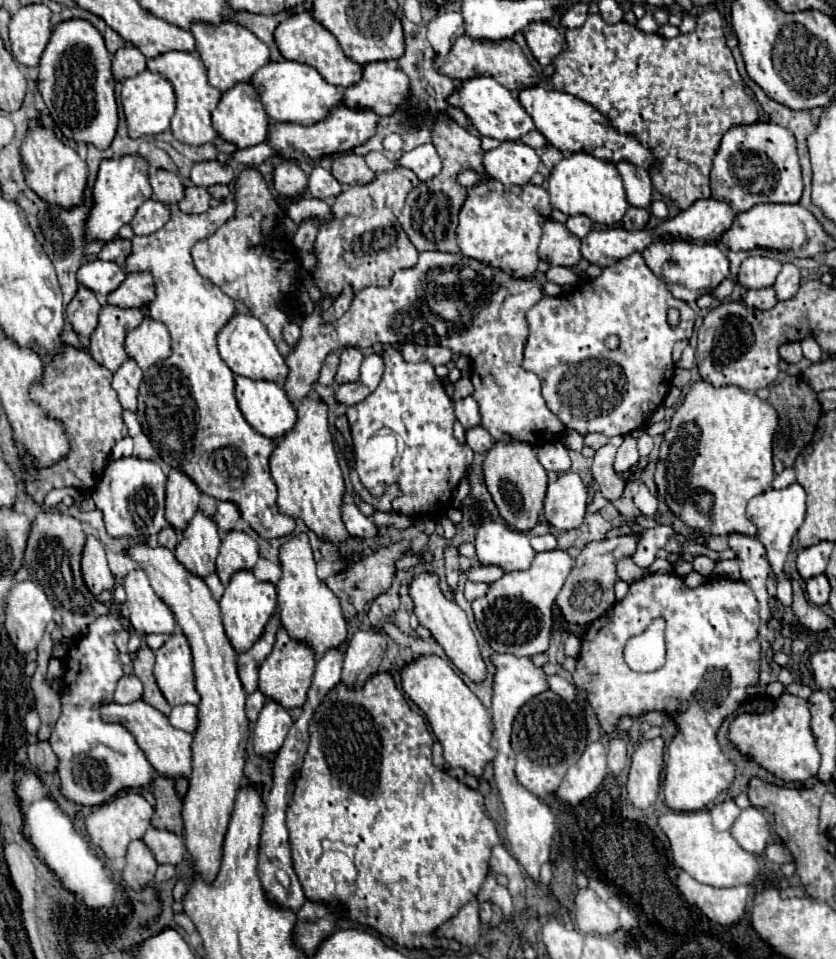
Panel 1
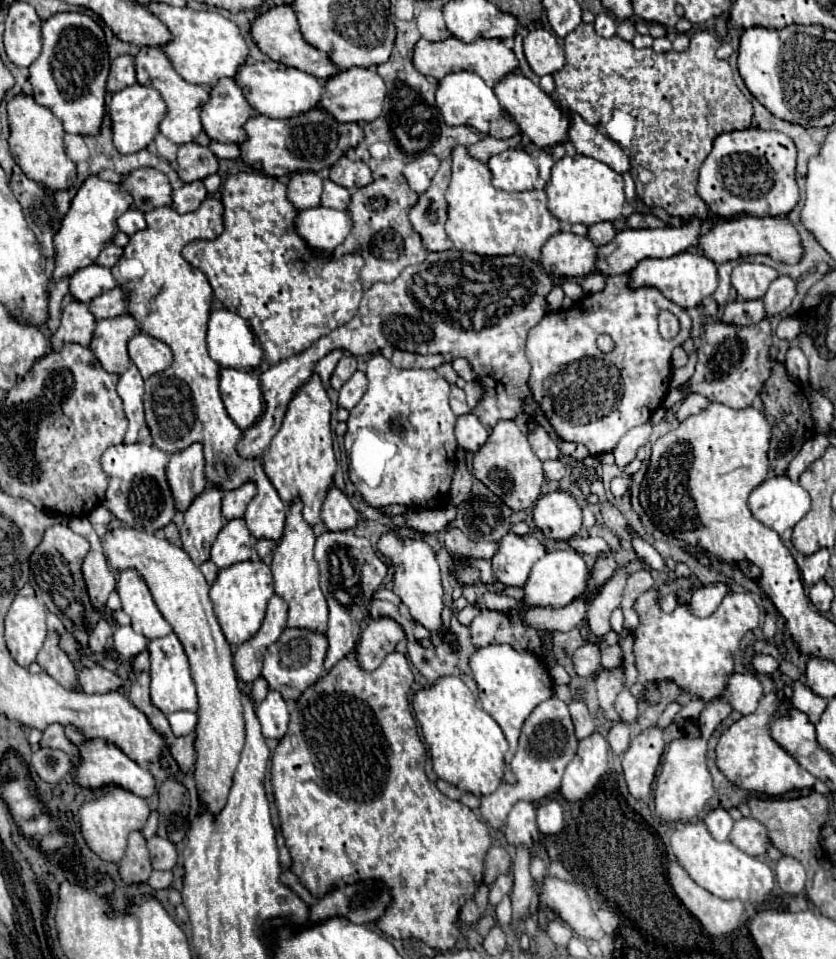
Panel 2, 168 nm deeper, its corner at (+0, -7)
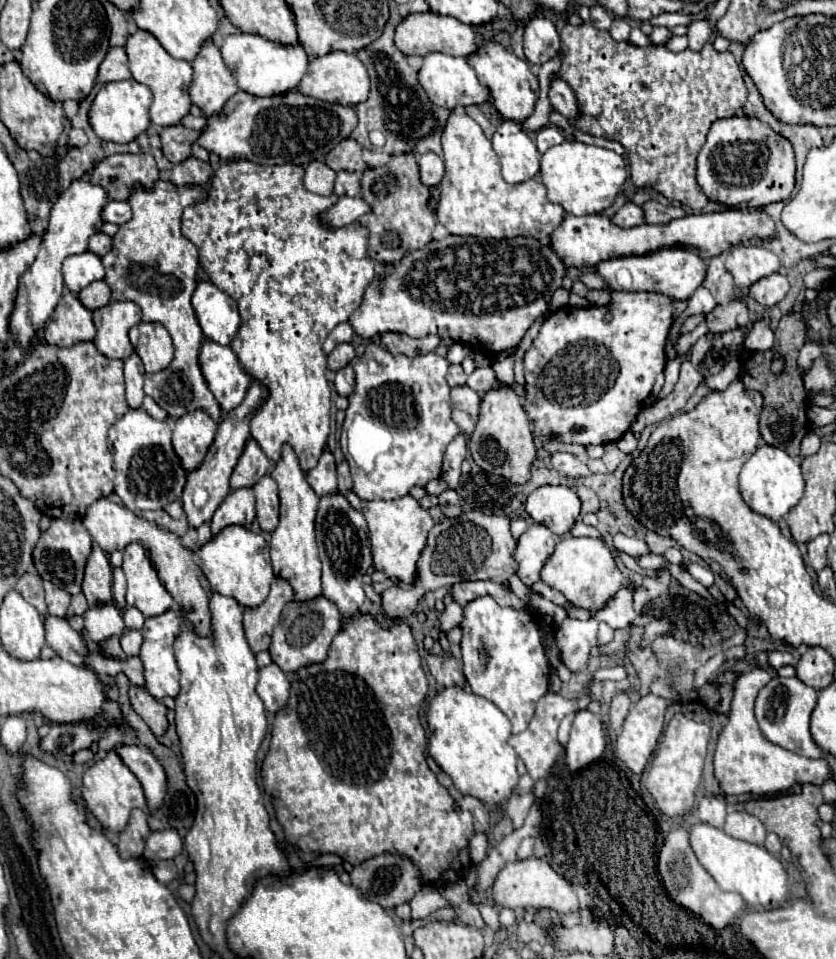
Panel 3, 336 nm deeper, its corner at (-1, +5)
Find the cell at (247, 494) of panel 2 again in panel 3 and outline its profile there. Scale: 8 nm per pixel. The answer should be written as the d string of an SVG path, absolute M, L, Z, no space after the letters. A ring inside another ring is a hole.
M249 438L245 444L245 450L233 470L231 488L235 490L235 486L253 486L255 482L259 482L261 476L267 474L269 466L271 466L271 460L265 456L265 452L257 444L257 440Z

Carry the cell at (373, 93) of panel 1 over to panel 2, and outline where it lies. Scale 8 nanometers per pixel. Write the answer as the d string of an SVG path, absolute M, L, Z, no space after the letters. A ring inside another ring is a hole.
M350 68L342 70L338 76L324 82L324 94L320 106L338 118L338 122L370 122L376 120L384 108L386 84L376 70L370 68Z

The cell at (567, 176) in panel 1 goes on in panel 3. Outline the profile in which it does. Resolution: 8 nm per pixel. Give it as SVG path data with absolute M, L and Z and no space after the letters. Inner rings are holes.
M565 140L543 152L539 174L547 188L547 198L553 204L561 204L573 216L595 214L609 208L627 178L625 162L617 152L577 140Z

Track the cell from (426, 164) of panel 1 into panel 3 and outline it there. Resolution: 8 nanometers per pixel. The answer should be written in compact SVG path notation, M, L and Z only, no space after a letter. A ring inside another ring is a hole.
M423 154L417 158L419 168L421 168L421 182L429 188L435 188L443 176L445 176L445 168L443 168L443 160L437 154Z

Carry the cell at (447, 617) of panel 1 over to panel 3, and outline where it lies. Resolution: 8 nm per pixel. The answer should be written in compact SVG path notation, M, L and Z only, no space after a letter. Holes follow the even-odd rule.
M343 460L337 464L337 490L351 502L355 510L359 510L369 526L369 542L371 542L371 556L373 566L387 574L391 580L401 580L405 584L411 584L415 580L415 562L419 558L419 550L423 550L423 542L427 542L427 534L431 526L435 524L433 518L421 504L411 496L405 494L395 500L361 500L351 490L351 476L349 476L349 464Z

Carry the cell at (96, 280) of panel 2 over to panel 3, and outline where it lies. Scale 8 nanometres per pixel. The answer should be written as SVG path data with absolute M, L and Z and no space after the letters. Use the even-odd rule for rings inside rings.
M83 252L83 254L65 258L61 272L63 272L63 282L71 292L79 292L81 288L89 286L91 282L103 280L105 276L101 258L91 252Z

